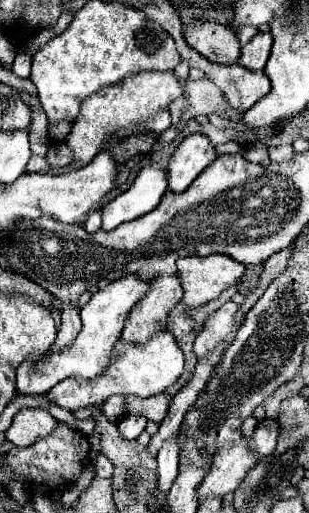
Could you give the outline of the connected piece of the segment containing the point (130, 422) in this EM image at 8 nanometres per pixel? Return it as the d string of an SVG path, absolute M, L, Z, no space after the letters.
M129 414L129 416L123 416L117 426L119 426L119 432L125 440L135 440L145 430L145 422L147 422L145 418Z

